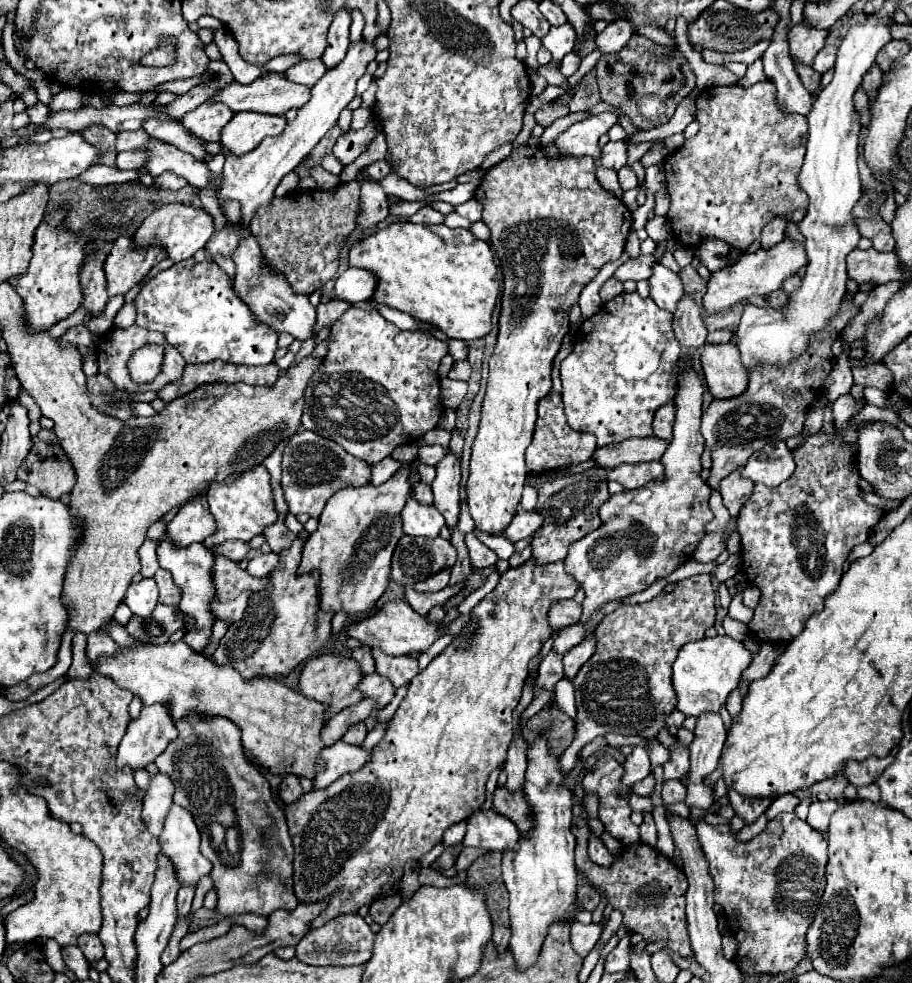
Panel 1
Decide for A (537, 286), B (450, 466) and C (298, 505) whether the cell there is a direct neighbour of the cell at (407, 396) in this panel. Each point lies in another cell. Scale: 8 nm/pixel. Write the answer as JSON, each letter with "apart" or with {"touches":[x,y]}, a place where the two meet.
{"A":"apart","B":"apart","C":{"touches":[337,444]}}

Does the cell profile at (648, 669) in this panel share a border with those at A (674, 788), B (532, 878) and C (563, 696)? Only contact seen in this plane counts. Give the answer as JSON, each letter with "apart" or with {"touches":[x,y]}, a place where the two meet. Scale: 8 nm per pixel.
{"A":"apart","B":{"touches":[558,766]},"C":{"touches":[575,699]}}

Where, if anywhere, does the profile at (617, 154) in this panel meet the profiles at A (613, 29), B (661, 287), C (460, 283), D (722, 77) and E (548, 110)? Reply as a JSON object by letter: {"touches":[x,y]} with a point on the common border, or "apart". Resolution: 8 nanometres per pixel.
{"A":"apart","B":"apart","C":"apart","D":"apart","E":"apart"}

